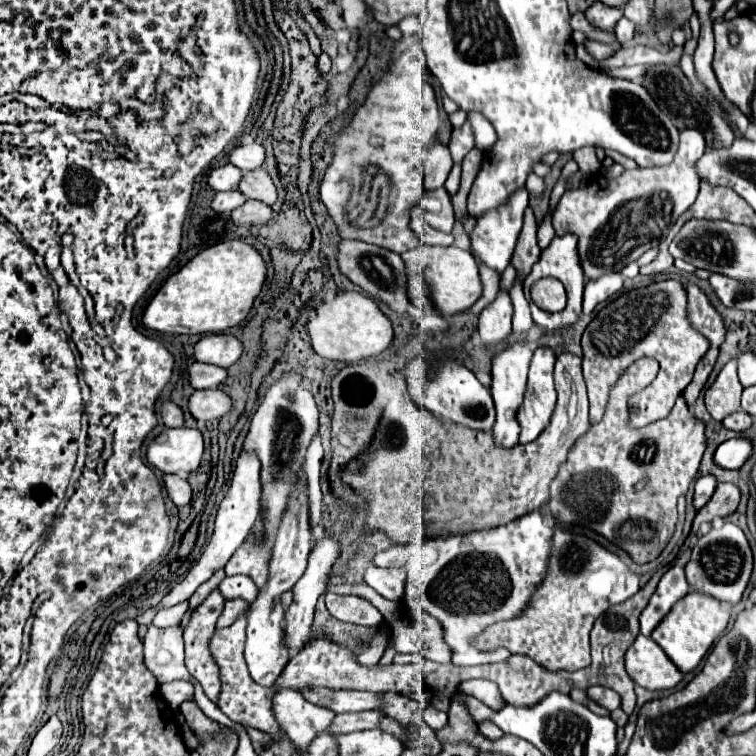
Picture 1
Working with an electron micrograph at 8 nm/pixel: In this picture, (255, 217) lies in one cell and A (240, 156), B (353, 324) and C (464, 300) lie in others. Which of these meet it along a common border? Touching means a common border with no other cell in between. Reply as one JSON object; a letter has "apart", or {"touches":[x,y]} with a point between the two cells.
{"A":"apart","B":"apart","C":"apart"}

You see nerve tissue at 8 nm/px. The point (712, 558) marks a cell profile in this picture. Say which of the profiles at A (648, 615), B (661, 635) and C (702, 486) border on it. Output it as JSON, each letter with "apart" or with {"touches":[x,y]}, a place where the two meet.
{"A":{"touches":[686,579]},"B":{"touches":[705,594]},"C":"apart"}

